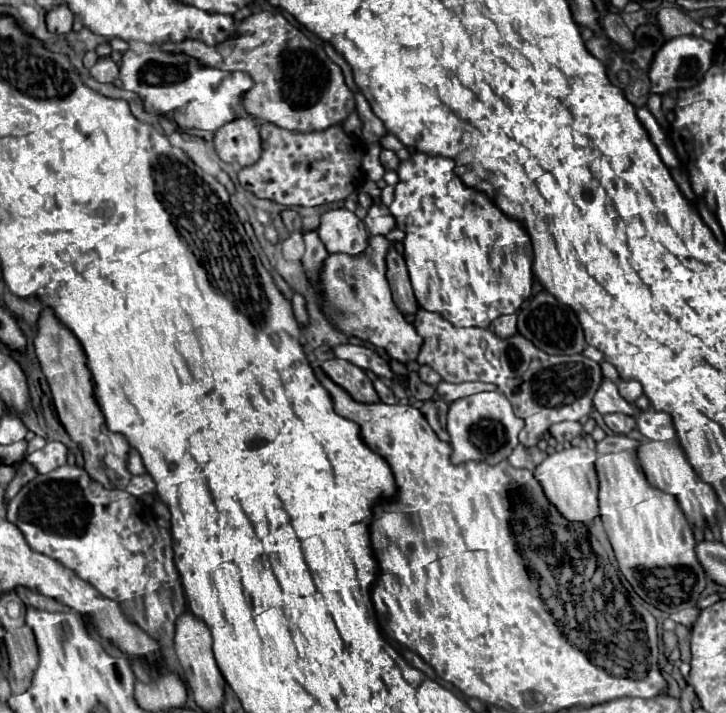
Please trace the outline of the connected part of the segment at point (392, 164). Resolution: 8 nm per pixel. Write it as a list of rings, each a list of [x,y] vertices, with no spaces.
[[[382,149],[380,151],[380,163],[384,165],[384,169],[398,169],[398,165],[400,165],[400,159],[396,157],[396,153],[394,151],[390,151],[390,149]]]

